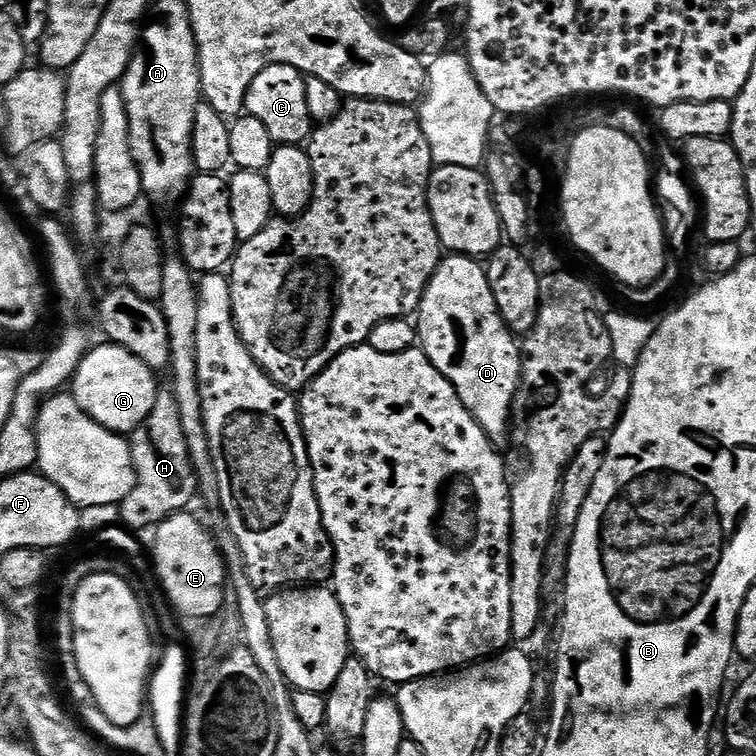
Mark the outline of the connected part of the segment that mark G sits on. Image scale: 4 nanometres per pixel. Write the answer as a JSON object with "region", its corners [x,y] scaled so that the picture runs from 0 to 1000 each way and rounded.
{"region":[[[136,452],[118,459],[93,504],[93,521],[107,542],[147,571],[173,574],[190,558],[206,530],[208,493],[161,458]]]}

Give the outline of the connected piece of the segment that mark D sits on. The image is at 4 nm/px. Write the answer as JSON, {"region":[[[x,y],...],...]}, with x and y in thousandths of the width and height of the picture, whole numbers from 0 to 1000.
{"region":[[[593,336],[583,343],[563,378],[553,409],[553,455],[569,474],[571,483],[594,503],[616,542],[640,566],[651,586],[665,589],[667,575],[677,566],[677,537],[683,533],[683,517],[688,515],[690,460],[684,446],[669,431],[669,426],[648,384],[646,356],[628,339]]]}

